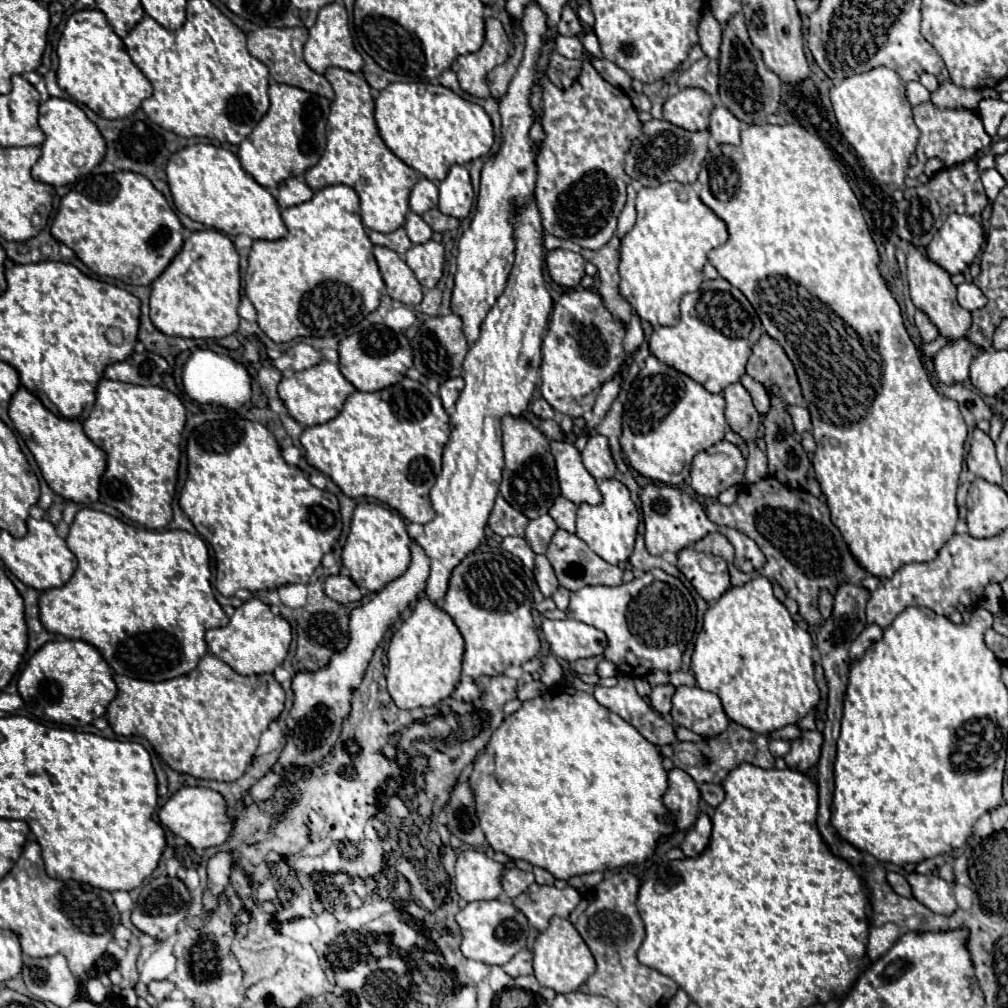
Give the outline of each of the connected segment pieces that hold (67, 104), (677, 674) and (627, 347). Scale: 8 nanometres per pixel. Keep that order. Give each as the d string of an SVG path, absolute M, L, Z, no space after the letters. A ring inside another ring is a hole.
M50 97L48 101L42 101L38 123L40 123L40 129L46 135L46 139L40 145L42 155L40 155L38 163L32 167L32 177L36 181L52 185L52 187L68 185L78 177L78 173L81 173L81 176L90 173L102 161L106 143L102 141L98 127L72 101L58 99L58 97ZM72 157L74 157L73 163Z
M674 671L674 673L670 673L670 683L674 687L680 687L680 685L696 685L694 675L692 673L686 673L686 671Z
M634 313L632 315L632 321L630 321L630 327L626 331L626 337L624 337L624 355L626 359L630 359L630 355L642 345L644 341L644 333L642 333L642 321L640 317Z

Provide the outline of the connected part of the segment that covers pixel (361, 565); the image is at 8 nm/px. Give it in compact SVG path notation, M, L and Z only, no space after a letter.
M358 503L342 549L342 565L348 569L350 579L360 589L372 593L400 577L410 565L410 537L400 515L378 503Z

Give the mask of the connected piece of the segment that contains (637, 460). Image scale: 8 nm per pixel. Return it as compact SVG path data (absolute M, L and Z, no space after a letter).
M650 355L628 391L628 401L622 415L620 447L630 467L648 479L666 485L684 483L690 475L694 455L724 439L724 407L726 401L722 395L706 391L688 375L660 363L654 355Z

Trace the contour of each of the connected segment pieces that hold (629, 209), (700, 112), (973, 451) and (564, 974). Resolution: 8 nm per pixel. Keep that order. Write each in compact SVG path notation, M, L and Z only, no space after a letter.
M628 187L626 207L622 209L622 213L620 213L620 217L618 217L618 237L624 237L624 235L634 227L634 221L636 221L634 201L636 201L636 191L634 191L634 187Z
M682 89L664 101L664 119L686 131L706 131L714 103L702 89Z
M974 429L974 433L972 433L972 443L970 443L970 451L966 457L966 465L974 475L978 475L990 483L996 483L996 485L1002 483L994 443L980 429Z
M552 917L546 931L542 931L534 941L534 977L542 987L550 987L556 993L570 993L576 991L596 969L594 957L580 937L580 933L574 929L574 925L568 919Z

